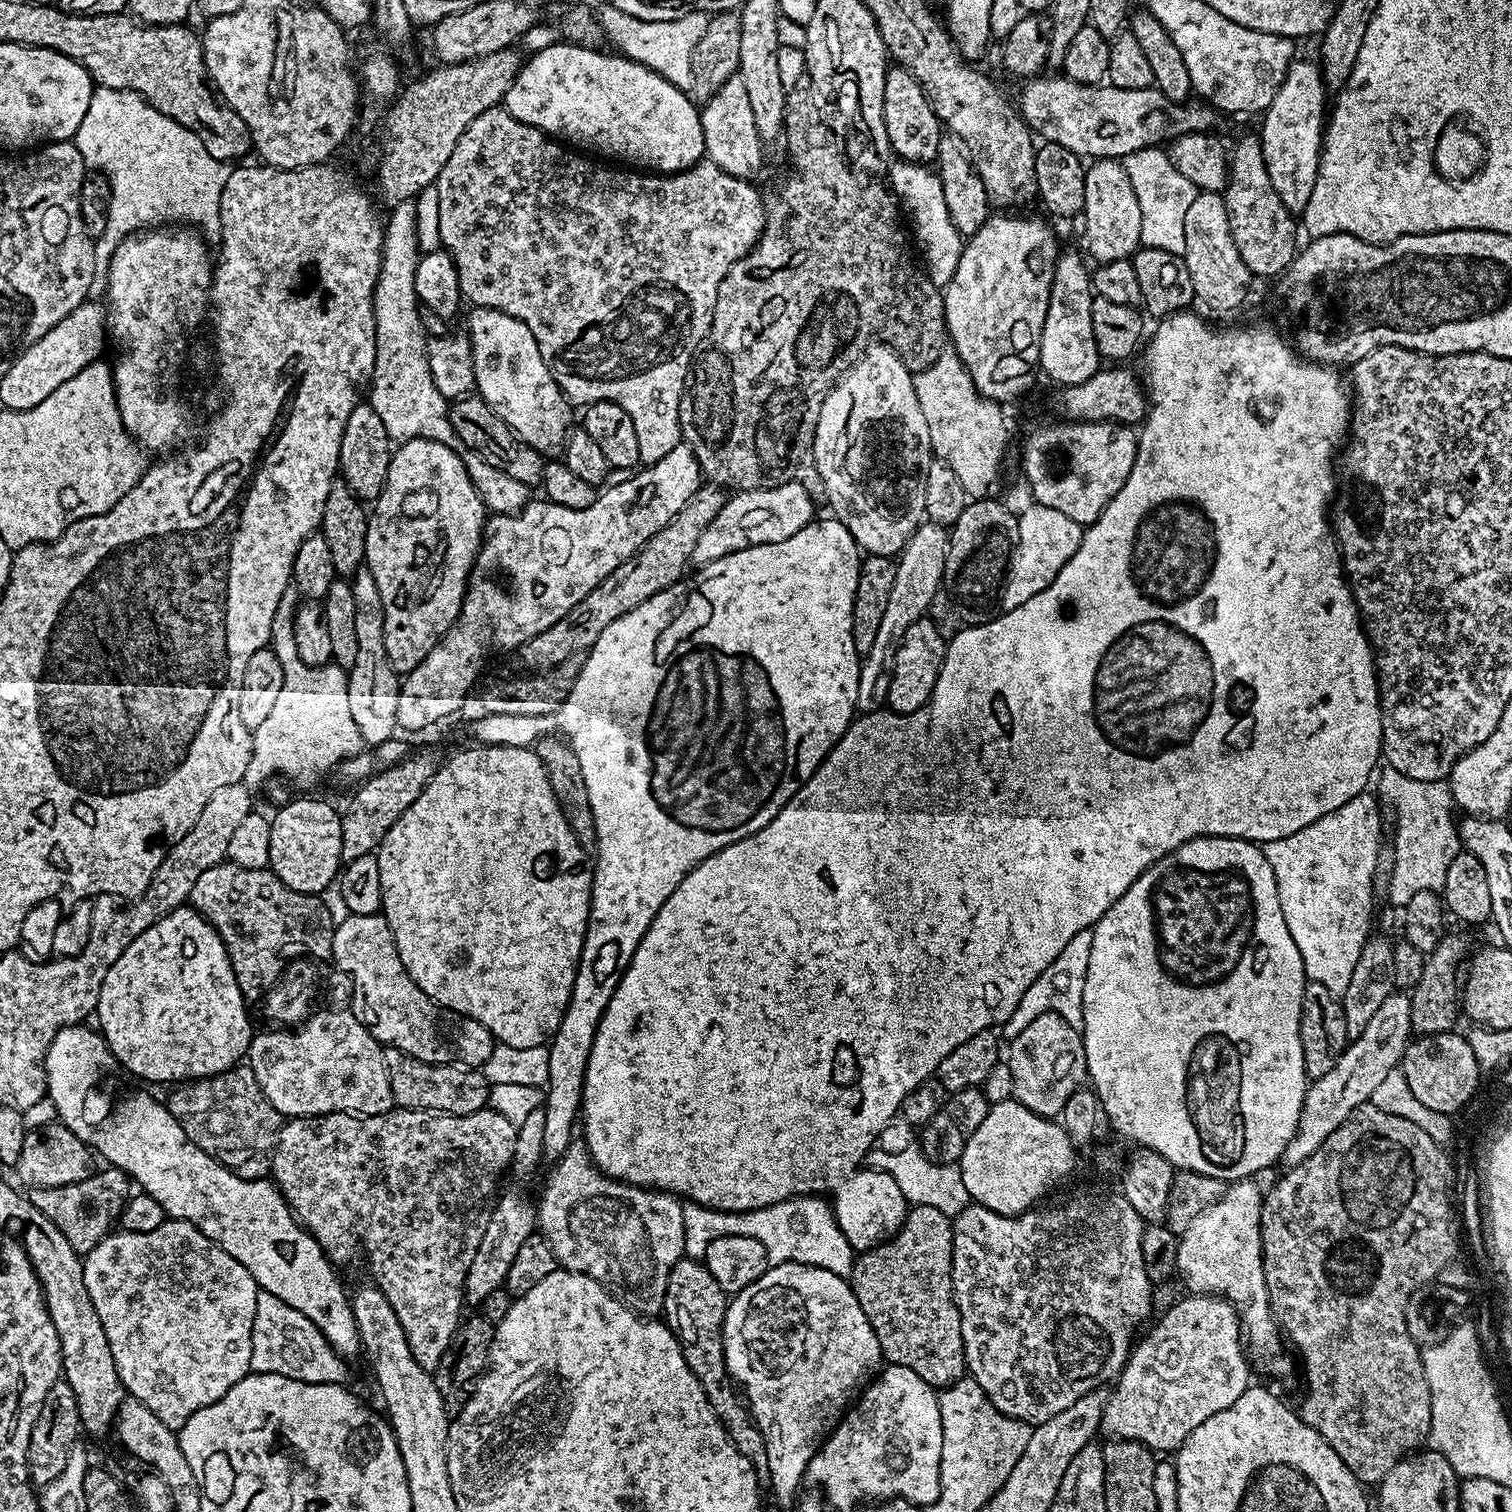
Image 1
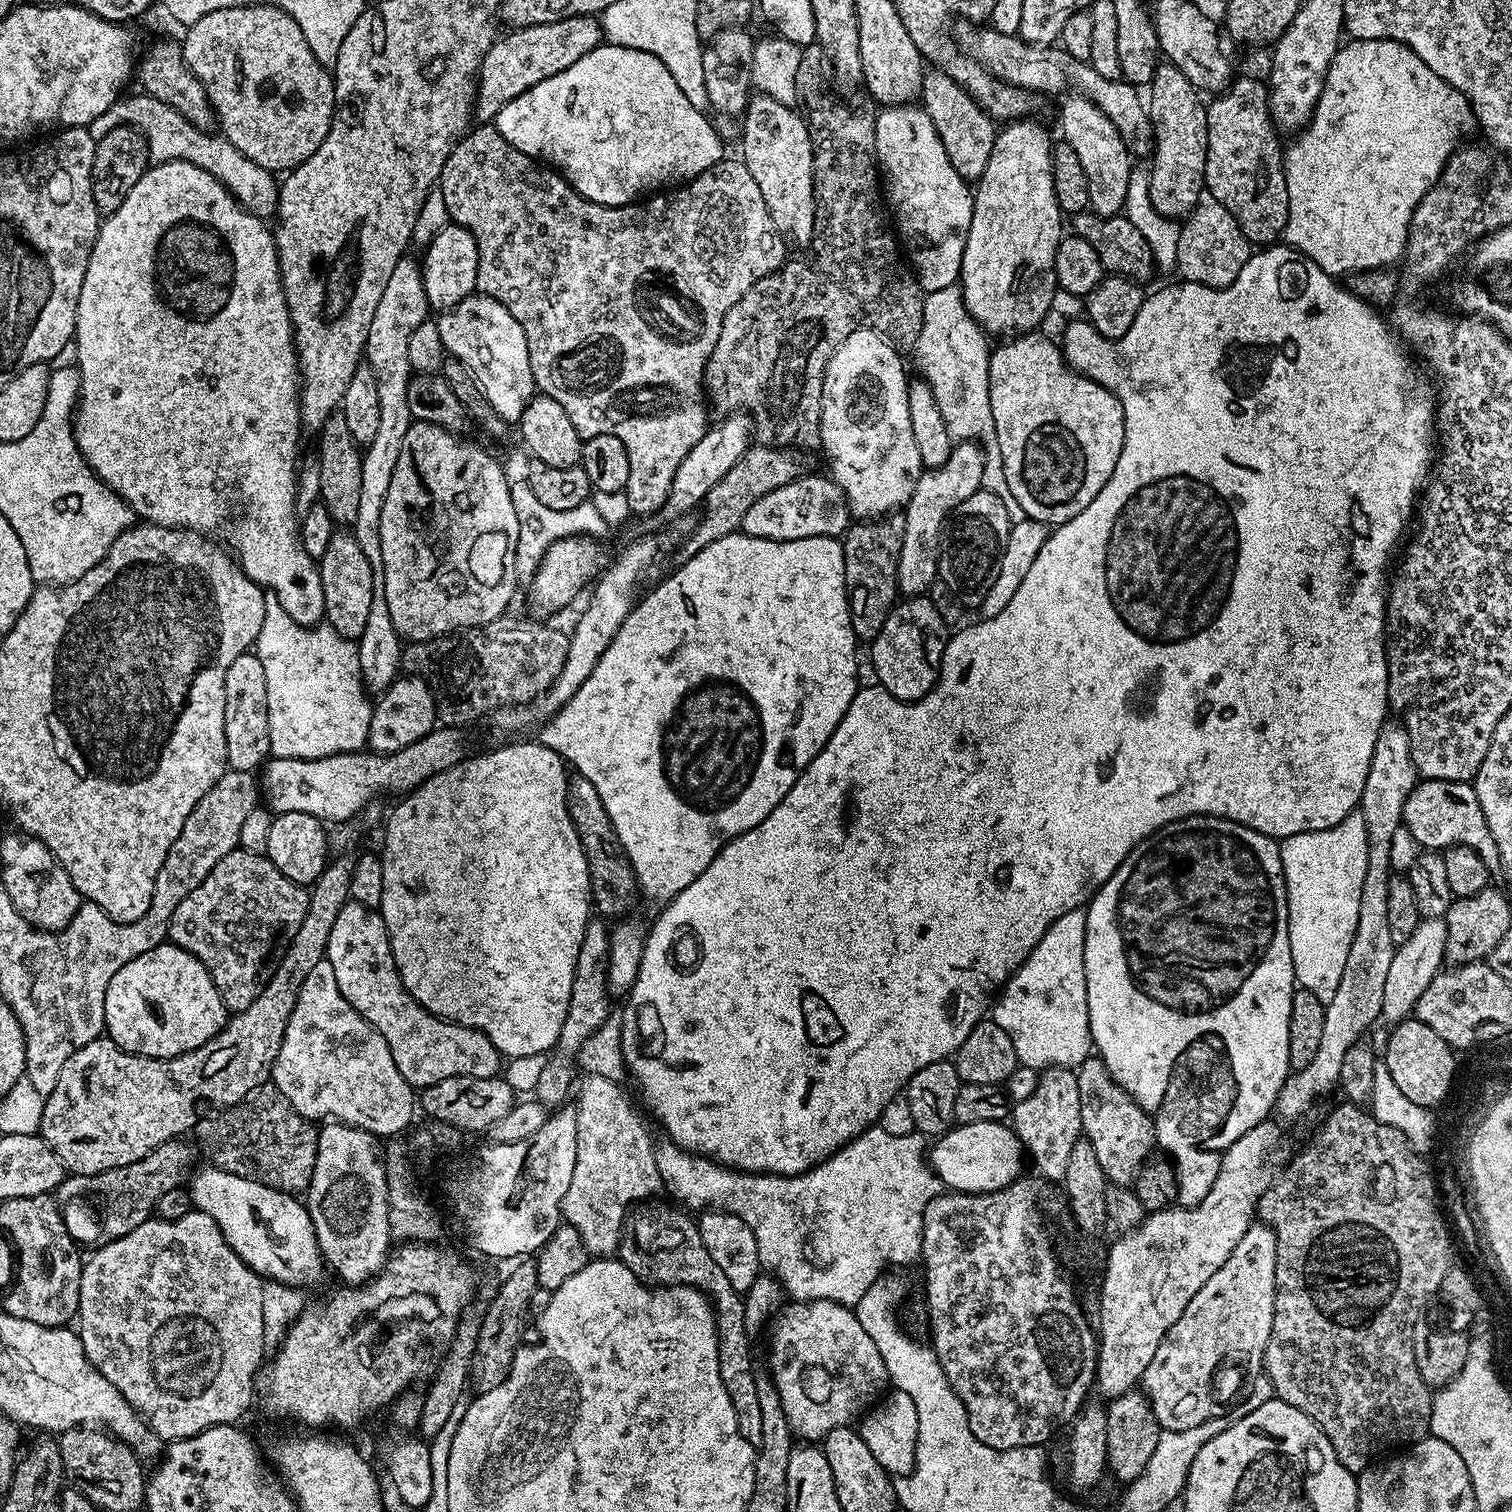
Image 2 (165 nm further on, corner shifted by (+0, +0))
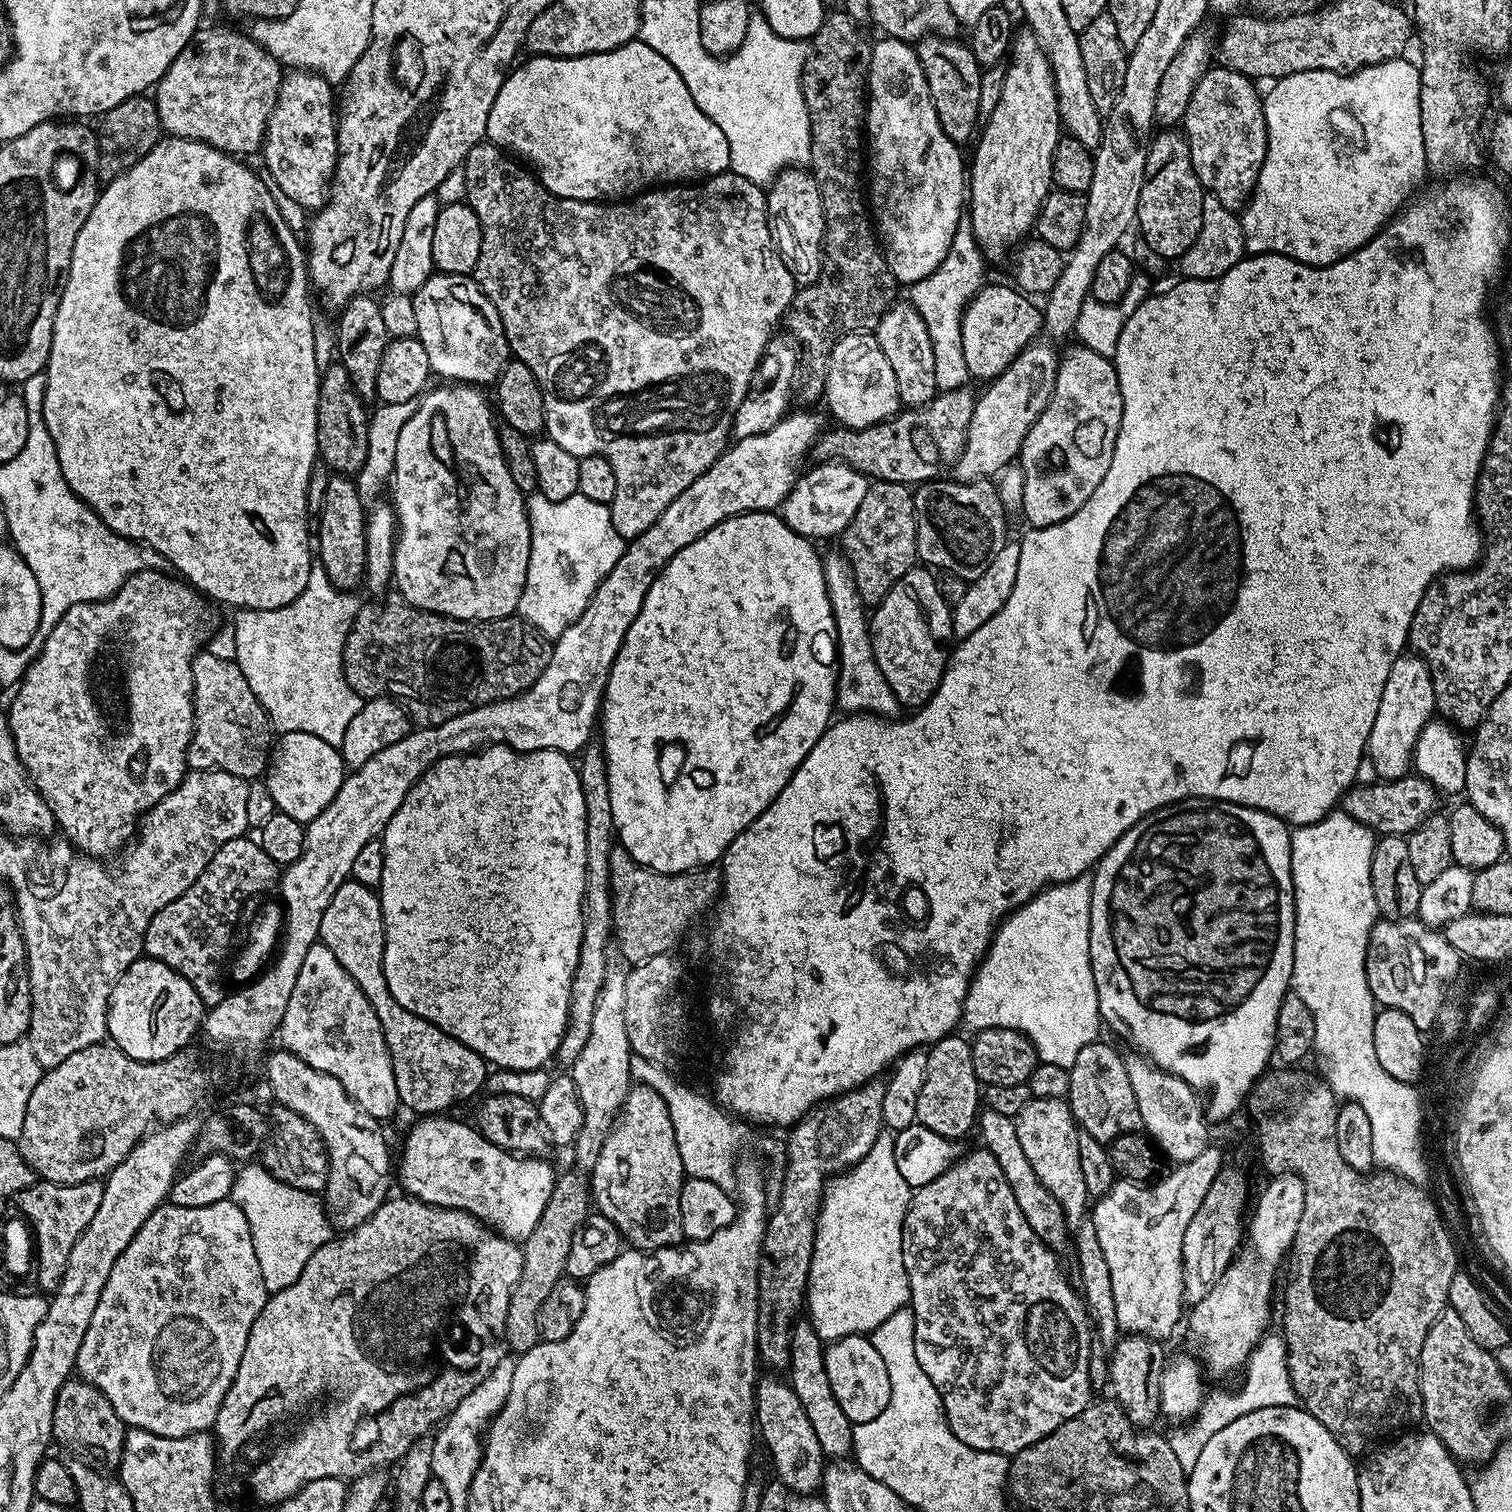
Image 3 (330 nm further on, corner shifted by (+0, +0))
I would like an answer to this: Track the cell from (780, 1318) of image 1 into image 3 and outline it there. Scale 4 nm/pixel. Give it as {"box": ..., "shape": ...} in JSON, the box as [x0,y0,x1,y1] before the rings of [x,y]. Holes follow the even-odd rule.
{"box":[825,1335,890,1424],"shape":[[[867,1335],[844,1336],[833,1340],[825,1347],[826,1378],[830,1378],[830,1390],[834,1390],[834,1398],[838,1398],[838,1406],[853,1424],[870,1422],[870,1418],[878,1418],[882,1410],[890,1402],[890,1379],[885,1363],[875,1349],[873,1341]]]}

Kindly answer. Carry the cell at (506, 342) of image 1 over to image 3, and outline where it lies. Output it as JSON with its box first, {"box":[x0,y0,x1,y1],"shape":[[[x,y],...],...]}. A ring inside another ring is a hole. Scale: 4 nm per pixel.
{"box":[412,271,510,386],"shape":[[[437,271],[412,296],[416,321],[415,339],[422,342],[428,361],[435,375],[449,376],[452,382],[467,382],[472,386],[491,385],[500,375],[510,356],[508,340],[498,310],[480,291],[471,275],[451,276],[449,272]]]}

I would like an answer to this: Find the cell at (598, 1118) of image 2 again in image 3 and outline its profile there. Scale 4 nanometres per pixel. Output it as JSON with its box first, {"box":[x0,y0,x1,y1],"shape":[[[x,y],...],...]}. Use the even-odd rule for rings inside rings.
{"box":[570,966,632,1170],"shape":[[[609,966],[604,970],[602,990],[598,994],[598,1002],[594,1010],[594,1022],[590,1022],[590,1038],[586,1038],[586,1046],[582,1046],[582,1054],[572,1064],[570,1075],[582,1102],[582,1130],[578,1130],[574,1151],[581,1169],[591,1170],[598,1162],[602,1146],[608,1137],[608,1131],[616,1123],[620,1108],[632,1080],[630,1062],[632,1047],[626,1034],[626,978],[625,969]]]}

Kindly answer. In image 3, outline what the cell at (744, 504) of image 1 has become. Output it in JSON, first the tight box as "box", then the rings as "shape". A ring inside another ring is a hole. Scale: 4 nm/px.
{"box":[778,462,870,542],"shape":[[[820,462],[812,467],[816,468],[808,468],[799,477],[778,512],[783,516],[786,526],[790,526],[790,530],[821,542],[827,536],[839,537],[843,533],[844,527],[854,518],[854,514],[858,514],[858,506],[862,506],[862,498],[866,498],[870,480],[864,473],[854,470],[848,464]]]}

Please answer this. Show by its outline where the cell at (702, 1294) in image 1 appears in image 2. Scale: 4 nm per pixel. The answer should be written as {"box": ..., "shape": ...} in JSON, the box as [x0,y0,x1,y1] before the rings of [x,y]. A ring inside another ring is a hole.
{"box":[618,1202,762,1446],"shape":[[[641,1202],[629,1211],[620,1231],[618,1259],[636,1276],[656,1286],[686,1284],[708,1297],[716,1313],[718,1338],[718,1370],[722,1370],[722,1386],[730,1394],[738,1430],[746,1442],[759,1446],[762,1442],[762,1409],[758,1403],[757,1373],[752,1372],[752,1344],[746,1330],[744,1298],[730,1286],[726,1274],[710,1258],[702,1242],[700,1225],[685,1209],[660,1202]]]}

